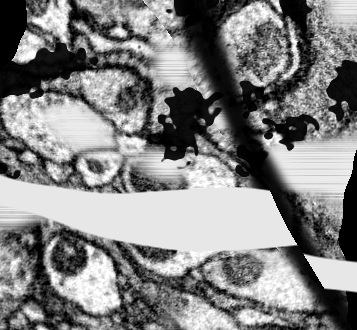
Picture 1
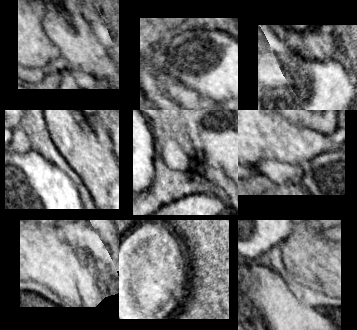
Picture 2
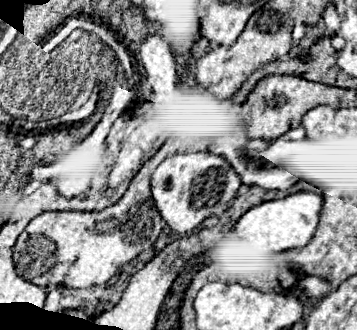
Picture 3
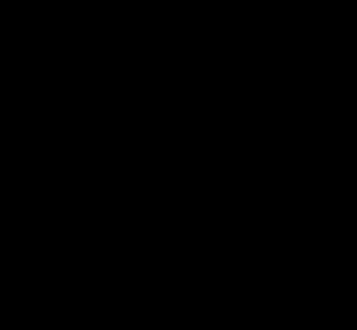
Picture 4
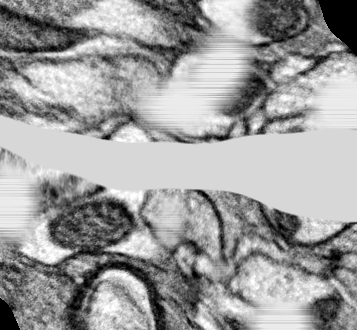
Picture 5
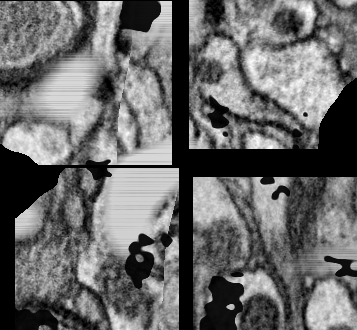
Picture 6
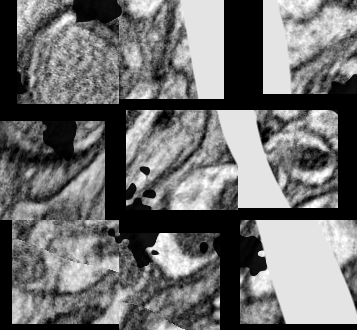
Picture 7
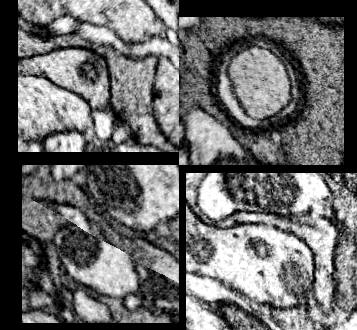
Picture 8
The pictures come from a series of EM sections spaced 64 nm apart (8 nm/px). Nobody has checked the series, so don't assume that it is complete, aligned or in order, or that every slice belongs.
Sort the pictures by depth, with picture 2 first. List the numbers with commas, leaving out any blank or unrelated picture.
2, 5, 8, 1, 6, 7, 3

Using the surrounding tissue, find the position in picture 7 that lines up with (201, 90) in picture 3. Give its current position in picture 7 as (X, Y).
(174, 73)

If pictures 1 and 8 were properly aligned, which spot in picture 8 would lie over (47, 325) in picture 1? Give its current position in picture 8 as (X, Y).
(71, 308)

